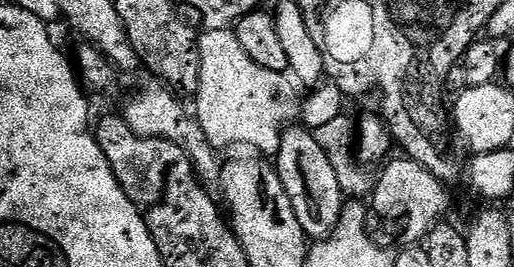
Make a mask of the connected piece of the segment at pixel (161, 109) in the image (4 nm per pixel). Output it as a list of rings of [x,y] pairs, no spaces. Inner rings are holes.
[[[151,80],[148,86],[141,87],[128,100],[127,107],[121,110],[121,116],[127,121],[129,128],[133,128],[138,134],[146,138],[164,138],[183,147],[189,157],[191,157],[191,163],[195,166],[195,172],[200,179],[207,184],[218,183],[219,171],[221,169],[220,155],[215,147],[209,144],[209,140],[202,128],[199,127],[198,121],[194,117],[188,116],[186,118],[183,115],[183,106],[178,100],[180,101],[166,85]]]

